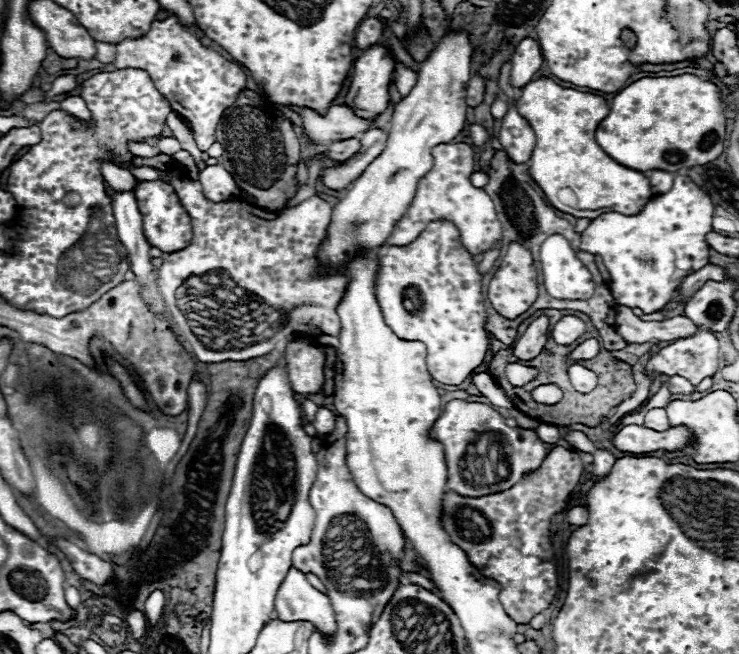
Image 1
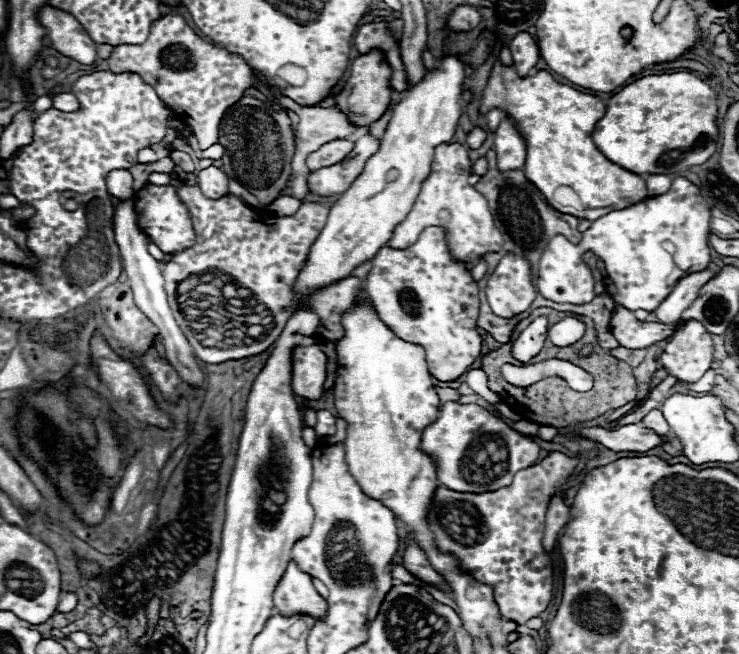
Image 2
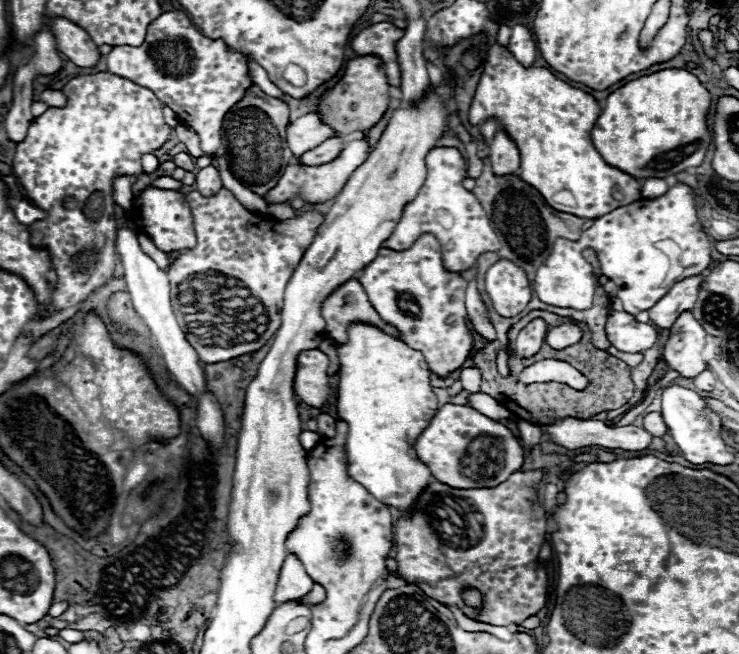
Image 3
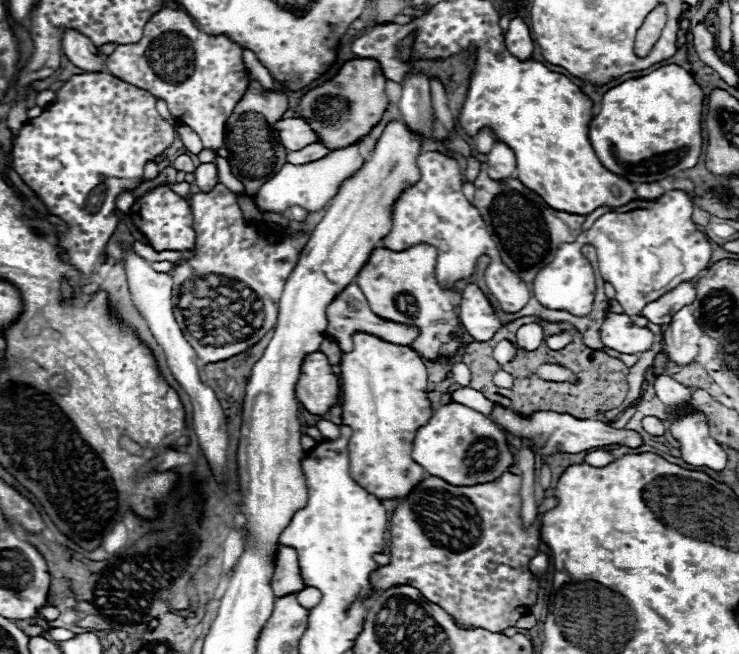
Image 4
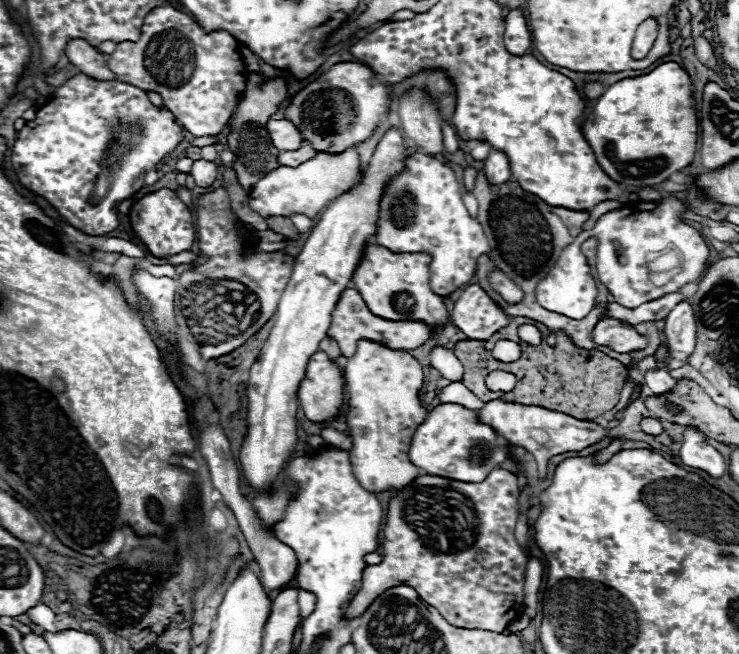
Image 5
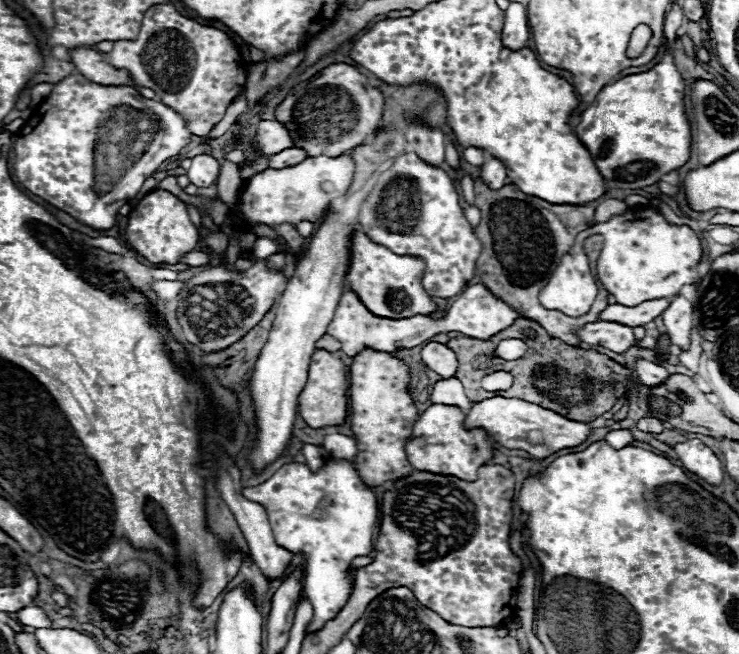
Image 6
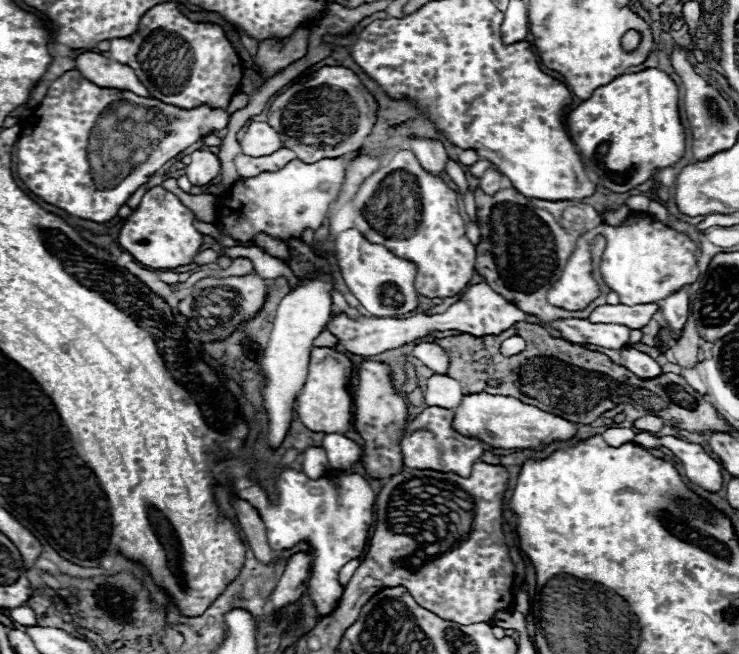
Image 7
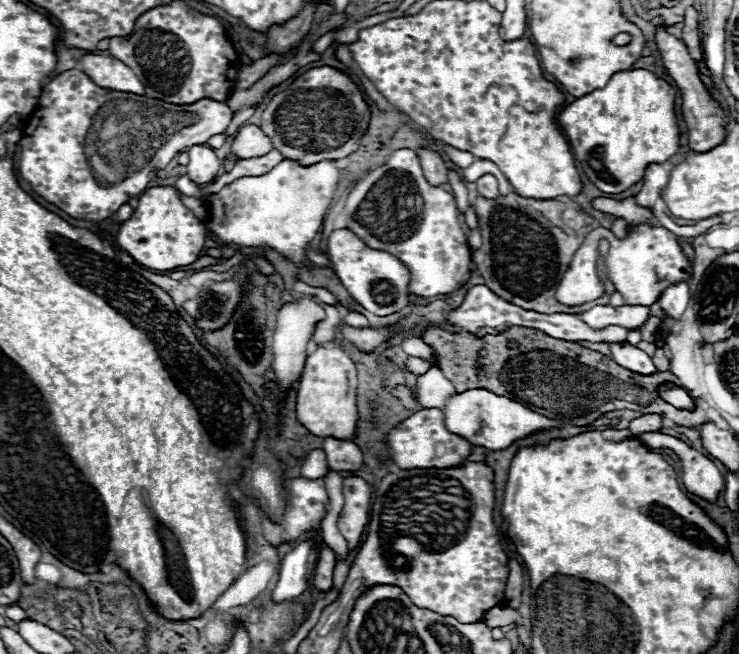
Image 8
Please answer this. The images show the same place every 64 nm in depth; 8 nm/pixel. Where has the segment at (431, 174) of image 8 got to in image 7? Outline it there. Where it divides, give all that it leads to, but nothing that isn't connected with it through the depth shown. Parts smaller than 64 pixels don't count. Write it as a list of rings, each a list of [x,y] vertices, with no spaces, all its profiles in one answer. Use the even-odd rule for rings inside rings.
[[[410,138],[410,150],[416,154],[416,158],[420,160],[424,170],[428,170],[432,174],[444,172],[448,154],[446,154],[446,148],[444,148],[444,144],[440,140]]]

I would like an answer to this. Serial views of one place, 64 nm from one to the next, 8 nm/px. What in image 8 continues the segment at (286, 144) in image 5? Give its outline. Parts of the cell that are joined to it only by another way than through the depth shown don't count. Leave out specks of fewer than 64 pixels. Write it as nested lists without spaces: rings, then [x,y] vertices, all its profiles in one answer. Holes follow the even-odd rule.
[[[250,124],[238,130],[230,148],[238,158],[244,158],[244,156],[264,156],[264,152],[270,152],[274,146],[260,126]]]

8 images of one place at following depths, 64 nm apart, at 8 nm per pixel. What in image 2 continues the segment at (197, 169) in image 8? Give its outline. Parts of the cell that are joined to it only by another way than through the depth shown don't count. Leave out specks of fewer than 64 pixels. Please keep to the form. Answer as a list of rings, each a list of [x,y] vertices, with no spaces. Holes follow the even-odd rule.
[[[208,166],[200,170],[196,176],[198,176],[198,186],[206,198],[216,200],[228,194],[228,176],[220,168]]]

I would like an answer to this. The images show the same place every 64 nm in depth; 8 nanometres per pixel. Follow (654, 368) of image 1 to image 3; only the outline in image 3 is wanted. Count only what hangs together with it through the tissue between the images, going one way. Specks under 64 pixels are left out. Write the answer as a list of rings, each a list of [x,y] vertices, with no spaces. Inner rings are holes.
[[[684,312],[670,328],[662,360],[682,378],[696,378],[706,370],[706,360],[702,358],[704,344],[706,332],[702,324],[690,312]]]

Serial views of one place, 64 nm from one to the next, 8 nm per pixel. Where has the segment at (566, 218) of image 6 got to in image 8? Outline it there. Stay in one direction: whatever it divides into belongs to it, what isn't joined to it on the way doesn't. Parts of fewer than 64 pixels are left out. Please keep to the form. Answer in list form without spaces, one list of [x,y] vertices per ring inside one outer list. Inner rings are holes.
[[[510,192],[494,200],[478,196],[474,208],[478,214],[478,230],[482,234],[482,246],[474,252],[474,264],[486,278],[484,284],[500,298],[540,314],[580,314],[598,304],[608,304],[608,294],[604,300],[592,300],[572,308],[554,300],[554,288],[560,282],[562,272],[568,268],[570,256],[580,248],[582,240],[600,226],[598,220],[576,202],[534,200]]]

